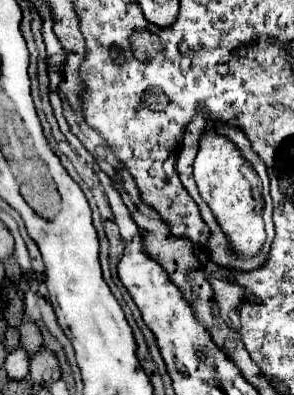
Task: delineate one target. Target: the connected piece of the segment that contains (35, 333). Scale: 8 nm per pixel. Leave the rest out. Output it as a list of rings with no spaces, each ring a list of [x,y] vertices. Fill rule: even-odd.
[[[22,322],[20,326],[20,342],[22,342],[22,348],[28,350],[30,356],[34,356],[34,352],[38,352],[38,348],[42,348],[42,334],[40,334],[40,328],[34,324],[34,322]]]

